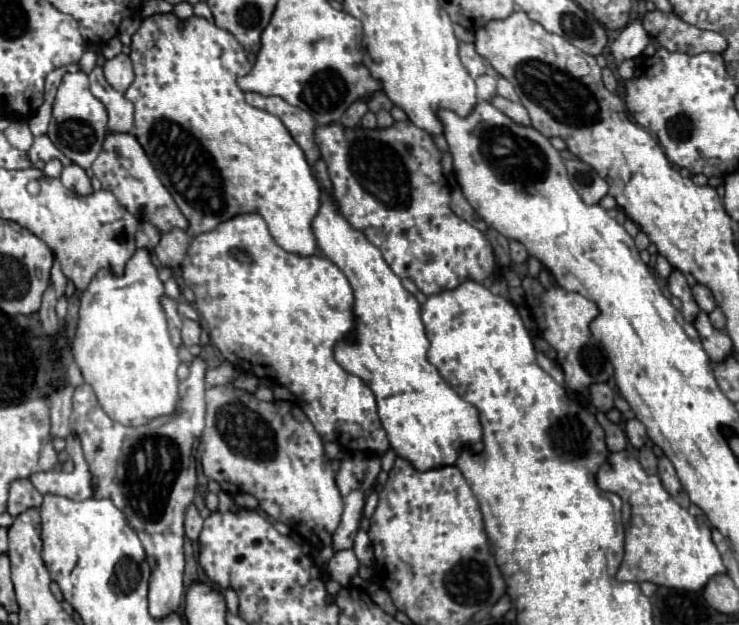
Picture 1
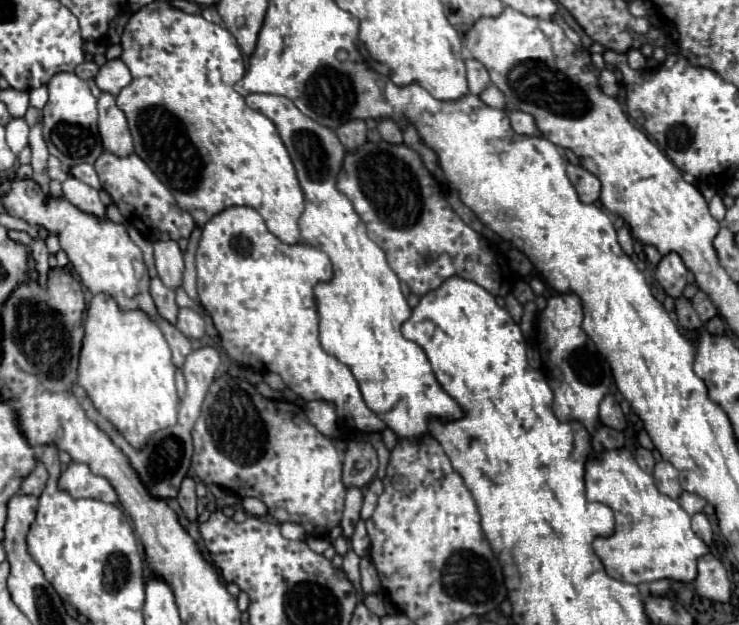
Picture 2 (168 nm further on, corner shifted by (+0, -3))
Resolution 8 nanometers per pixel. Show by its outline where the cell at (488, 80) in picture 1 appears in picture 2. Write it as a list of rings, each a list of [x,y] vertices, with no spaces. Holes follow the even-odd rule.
[[[495,85],[487,87],[479,97],[481,97],[487,105],[491,105],[491,107],[497,107],[497,109],[503,109],[503,107],[505,107],[505,95],[503,95]]]

